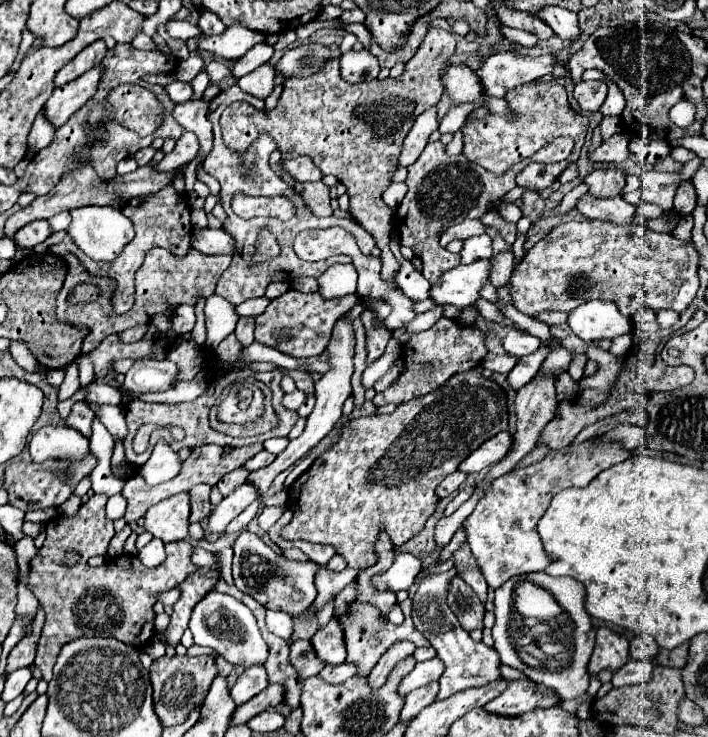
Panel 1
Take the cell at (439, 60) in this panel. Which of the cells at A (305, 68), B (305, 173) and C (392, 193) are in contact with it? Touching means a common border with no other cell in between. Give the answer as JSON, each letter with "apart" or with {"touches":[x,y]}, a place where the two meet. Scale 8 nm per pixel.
{"A":{"touches":[290,79]},"B":{"touches":[310,158]},"C":{"touches":[384,201]}}

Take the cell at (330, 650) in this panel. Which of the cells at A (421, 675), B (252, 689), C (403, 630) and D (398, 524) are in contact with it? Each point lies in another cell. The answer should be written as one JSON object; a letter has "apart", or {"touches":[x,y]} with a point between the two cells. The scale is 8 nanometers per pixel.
{"A":"apart","B":"apart","C":{"touches":[344,638]},"D":"apart"}

